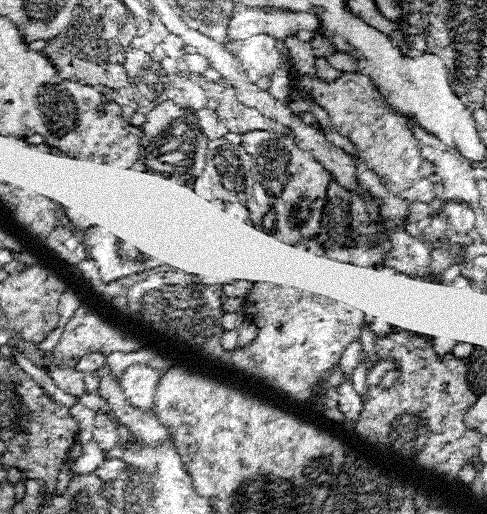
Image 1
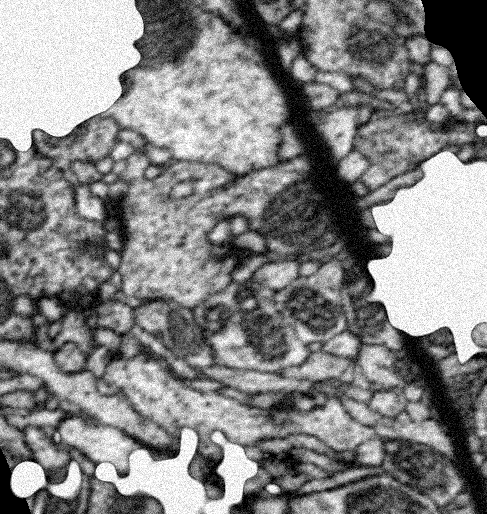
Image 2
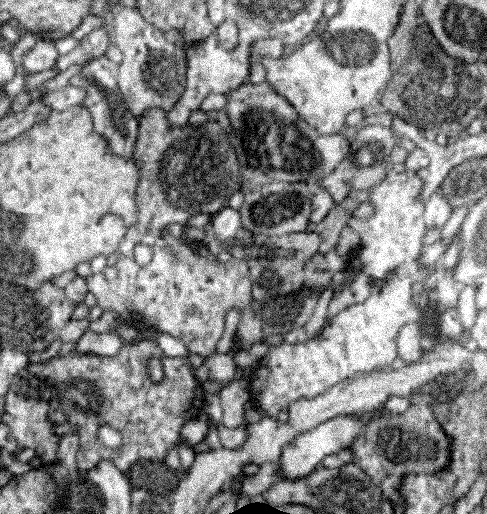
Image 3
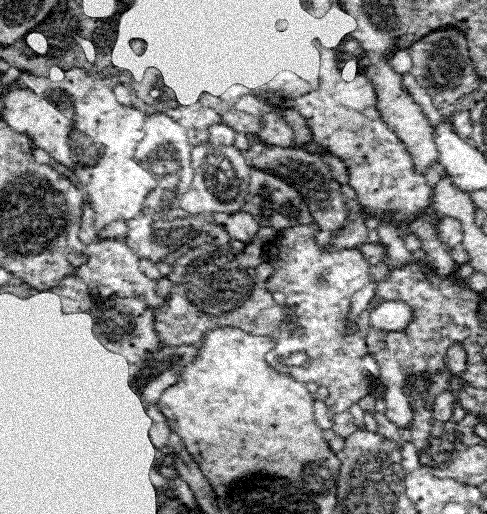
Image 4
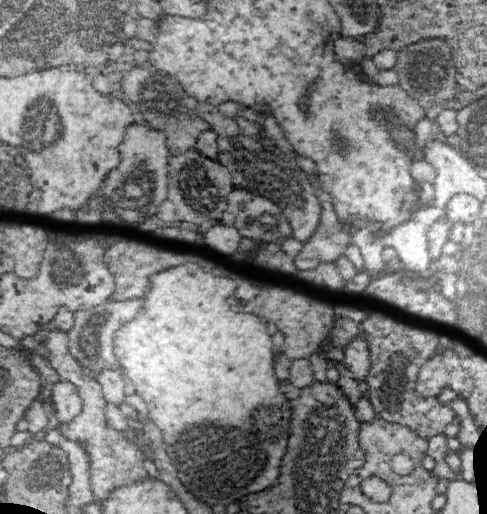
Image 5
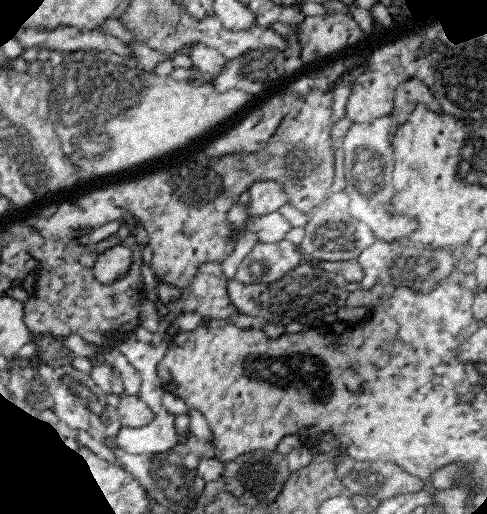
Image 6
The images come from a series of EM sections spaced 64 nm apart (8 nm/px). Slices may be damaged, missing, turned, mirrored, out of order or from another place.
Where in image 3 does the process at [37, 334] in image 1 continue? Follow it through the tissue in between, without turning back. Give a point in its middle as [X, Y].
[173, 2]

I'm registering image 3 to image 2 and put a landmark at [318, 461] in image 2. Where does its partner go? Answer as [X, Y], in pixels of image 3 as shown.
[416, 272]

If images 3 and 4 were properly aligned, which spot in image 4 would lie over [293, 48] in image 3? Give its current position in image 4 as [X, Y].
[89, 190]

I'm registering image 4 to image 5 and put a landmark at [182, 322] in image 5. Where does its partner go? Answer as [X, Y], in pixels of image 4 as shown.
[227, 376]

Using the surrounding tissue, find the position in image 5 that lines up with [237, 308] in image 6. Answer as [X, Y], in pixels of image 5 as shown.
[313, 211]

